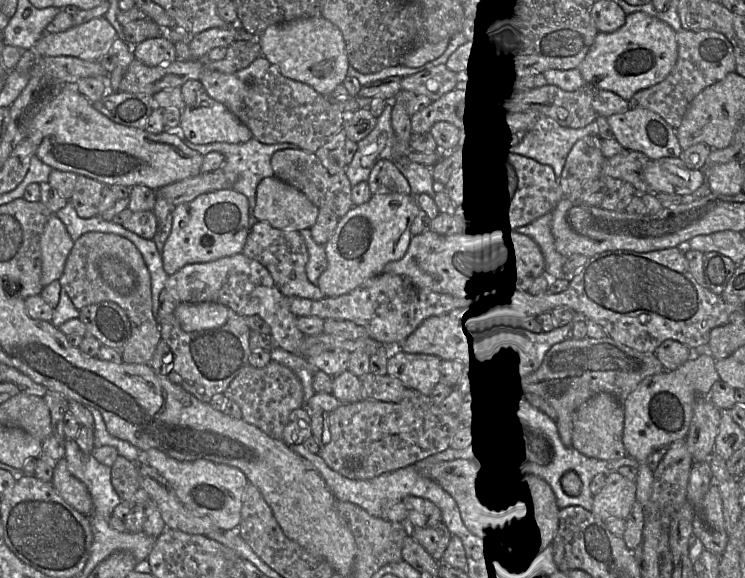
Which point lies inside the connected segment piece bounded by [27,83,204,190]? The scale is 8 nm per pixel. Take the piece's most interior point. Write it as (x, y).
(70, 134)

